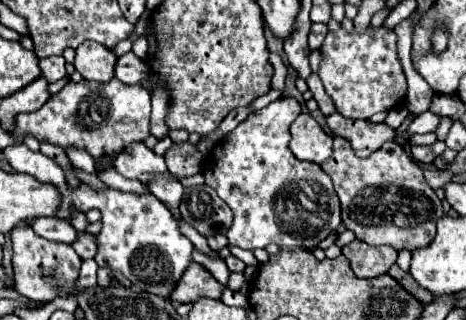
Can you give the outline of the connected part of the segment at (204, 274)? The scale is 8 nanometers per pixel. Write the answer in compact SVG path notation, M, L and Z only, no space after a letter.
M192 262L182 280L178 282L176 290L172 292L170 300L174 302L196 302L198 298L220 298L226 286L222 286L202 264Z

